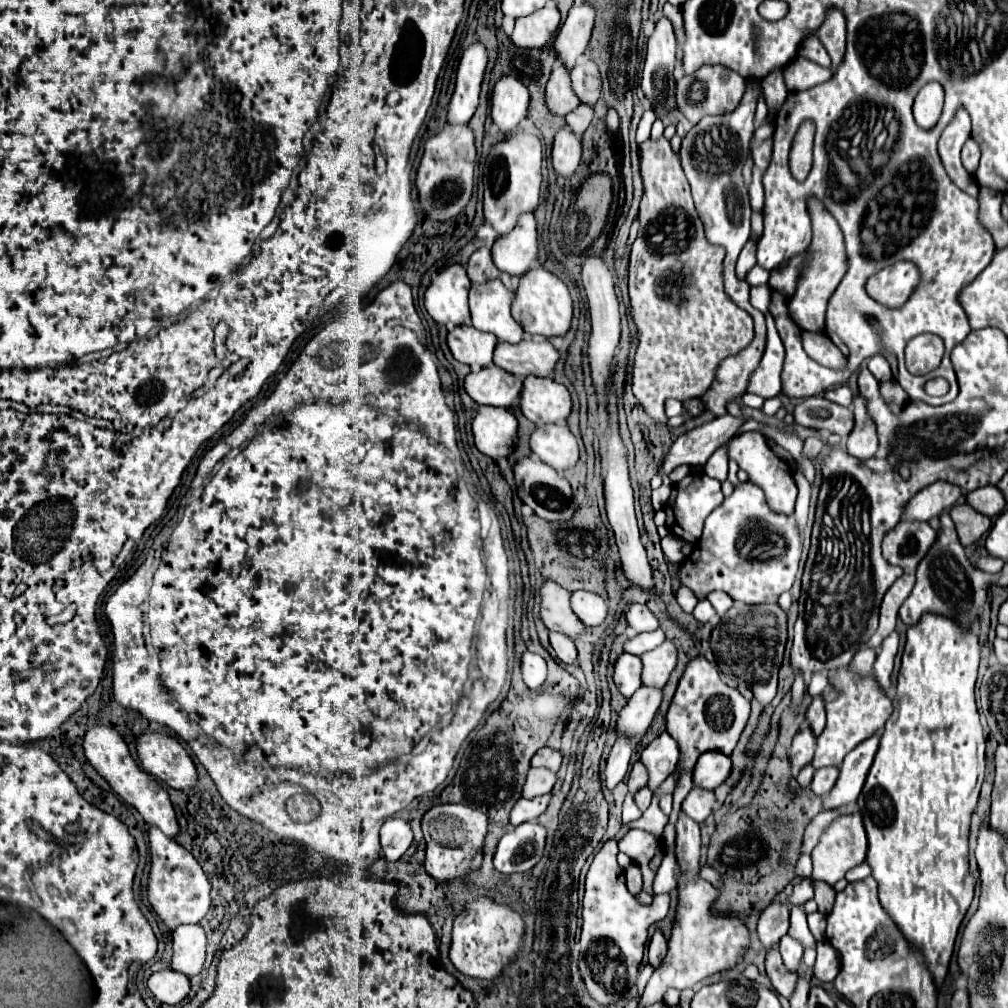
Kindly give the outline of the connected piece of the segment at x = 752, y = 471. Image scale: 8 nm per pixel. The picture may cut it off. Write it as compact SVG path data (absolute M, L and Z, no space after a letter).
M744 432L740 436L734 436L726 446L728 446L726 448L728 450L728 458L734 460L742 470L746 470L748 476L750 476L750 480L764 490L768 506L774 512L792 514L794 512L796 494L798 494L794 478L792 478L792 470L790 470L790 466L784 460L780 460L778 456L774 456L774 452L770 450L770 446L766 444L766 438L760 432Z

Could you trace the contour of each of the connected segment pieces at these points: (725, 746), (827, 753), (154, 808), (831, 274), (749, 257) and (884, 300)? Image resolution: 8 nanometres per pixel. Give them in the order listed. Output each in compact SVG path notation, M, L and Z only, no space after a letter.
M702 656L694 658L680 678L678 690L674 694L674 700L670 704L668 716L666 716L666 730L672 734L672 738L680 744L680 762L672 776L680 780L684 772L690 772L700 758L700 754L708 750L718 750L726 756L734 750L746 720L750 716L750 702L728 684L722 682L720 672Z
M840 668L836 672L828 672L828 678L834 682L834 686L840 690L838 700L826 704L826 714L828 722L824 732L818 736L816 744L816 754L814 754L814 768L822 766L840 766L844 756L854 750L862 740L870 738L878 730L884 728L886 720L892 714L892 702L890 698L878 688L874 676L868 678L858 678L854 676L848 668Z
M92 726L84 736L84 754L88 762L94 766L94 770L112 786L112 790L124 802L132 804L148 824L158 826L170 838L178 834L178 822L176 822L176 814L174 814L168 792L158 784L156 778L152 778L148 772L138 768L138 764L130 756L130 750L126 742L122 740L122 736L118 734L118 730L108 728L108 726Z
M808 198L808 212L810 212L812 232L814 232L812 244L810 244L810 256L814 256L814 258L810 258L806 272L802 272L798 290L796 290L794 298L790 298L790 302L788 302L788 310L792 314L791 318L796 320L796 324L802 326L802 330L820 332L820 330L824 330L826 304L846 274L846 252L844 252L842 230L838 226L836 218L826 210L826 206L818 198Z
M750 240L746 242L746 246L742 248L740 252L740 258L738 258L738 264L736 264L736 274L738 278L744 278L746 272L756 264L756 242Z
M902 260L870 276L866 290L870 292L870 298L874 298L876 302L888 308L898 308L904 306L904 302L908 302L918 284L920 284L918 266Z

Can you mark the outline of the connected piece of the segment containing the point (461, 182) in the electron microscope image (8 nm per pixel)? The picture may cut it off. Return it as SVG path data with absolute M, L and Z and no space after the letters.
M446 124L424 144L424 156L416 174L418 198L424 214L432 220L450 220L468 204L474 188L476 138L468 124Z

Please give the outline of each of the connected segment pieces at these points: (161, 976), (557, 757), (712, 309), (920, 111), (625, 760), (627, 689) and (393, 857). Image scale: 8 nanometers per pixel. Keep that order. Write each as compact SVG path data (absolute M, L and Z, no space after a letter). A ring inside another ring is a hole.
M172 968L158 970L148 978L148 988L162 1004L176 1006L190 992L190 980L184 974L178 974Z
M548 746L540 748L532 758L532 766L546 766L554 772L558 772L560 764L562 764L562 752L558 752L554 748L548 748Z
M660 138L658 142L646 140L642 144L640 172L644 180L644 196L638 214L640 232L636 242L632 244L632 254L630 254L630 284L628 284L632 316L640 336L636 362L632 370L632 390L644 412L656 424L666 424L668 422L668 416L664 412L666 400L676 398L680 402L688 402L694 398L702 398L716 378L718 364L724 358L742 352L754 340L754 326L748 312L740 310L724 294L724 286L722 286L724 250L722 246L714 246L706 240L702 222L696 214L690 196L688 180L680 166L680 158L678 154L672 152L670 142L666 138ZM662 280L673 281L670 296L664 294L660 286Z
M928 82L914 100L914 120L920 128L932 128L942 112L942 86Z
M620 736L606 760L606 778L604 778L604 786L606 788L614 788L618 782L622 782L622 778L626 776L628 772L628 764L630 764L630 758L632 754L636 752L640 740L634 740L634 738L626 738L626 736Z
M622 654L614 666L614 684L630 698L642 686L642 660L634 654Z
M392 816L382 824L380 844L382 844L382 850L384 850L384 858L388 862L396 862L398 858L402 858L404 852L410 848L412 840L414 840L412 826L406 818Z

